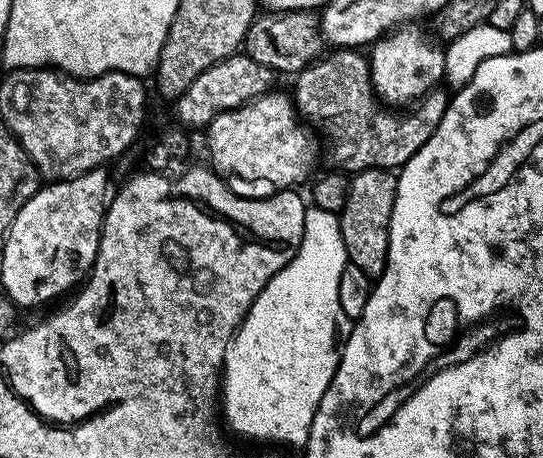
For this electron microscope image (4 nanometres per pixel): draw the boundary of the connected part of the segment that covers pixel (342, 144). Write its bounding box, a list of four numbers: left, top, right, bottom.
[292,49,448,173]

